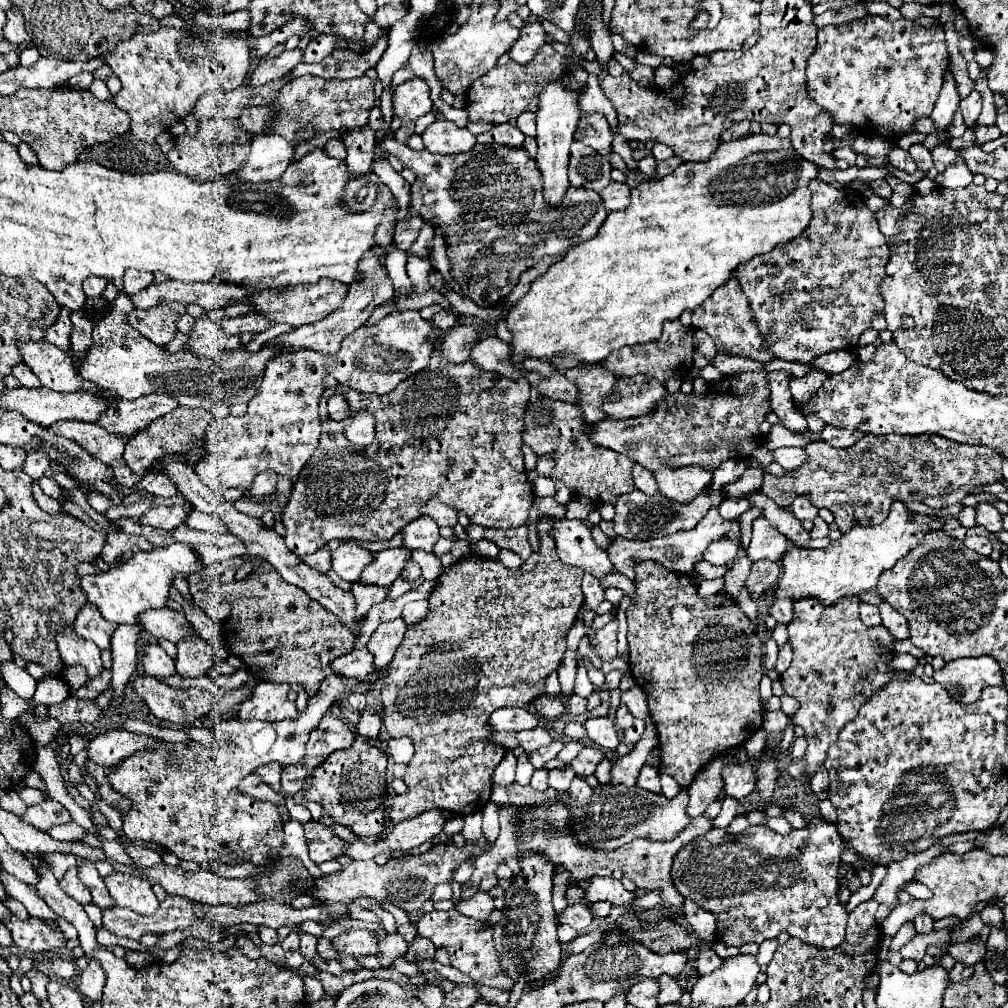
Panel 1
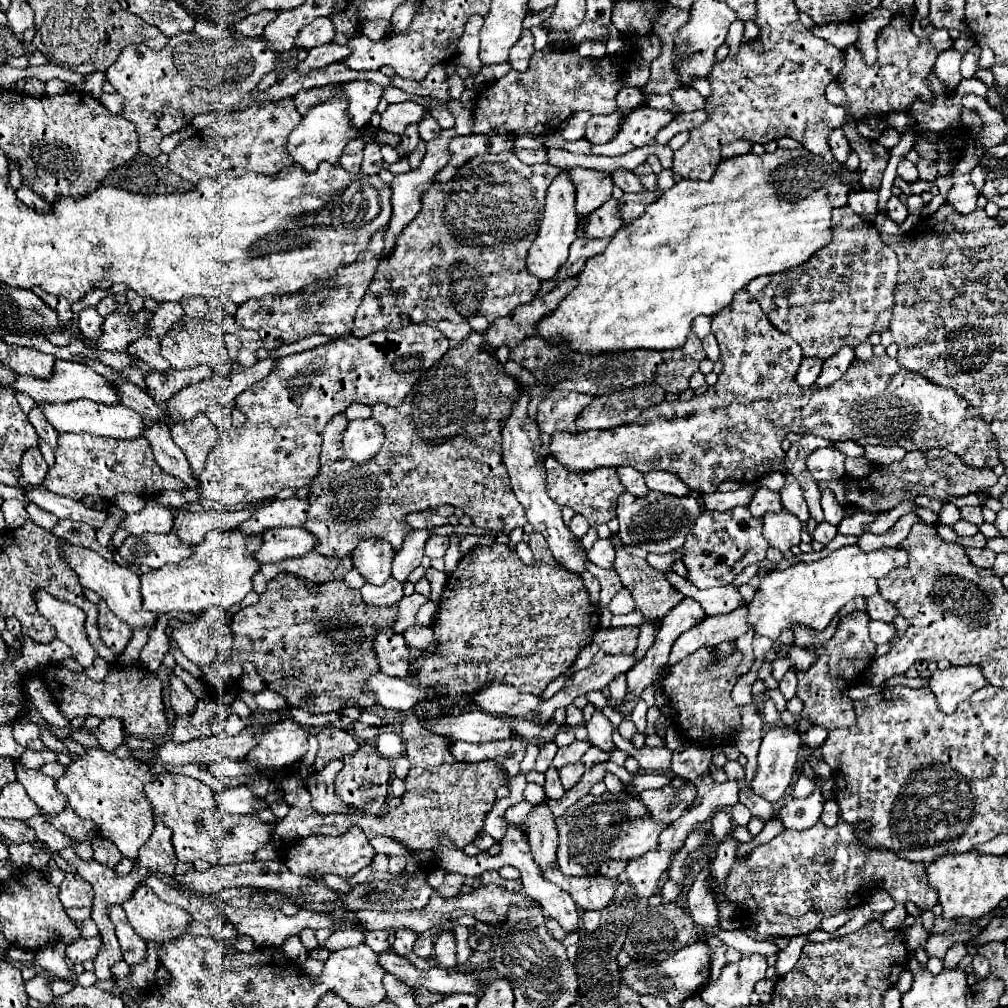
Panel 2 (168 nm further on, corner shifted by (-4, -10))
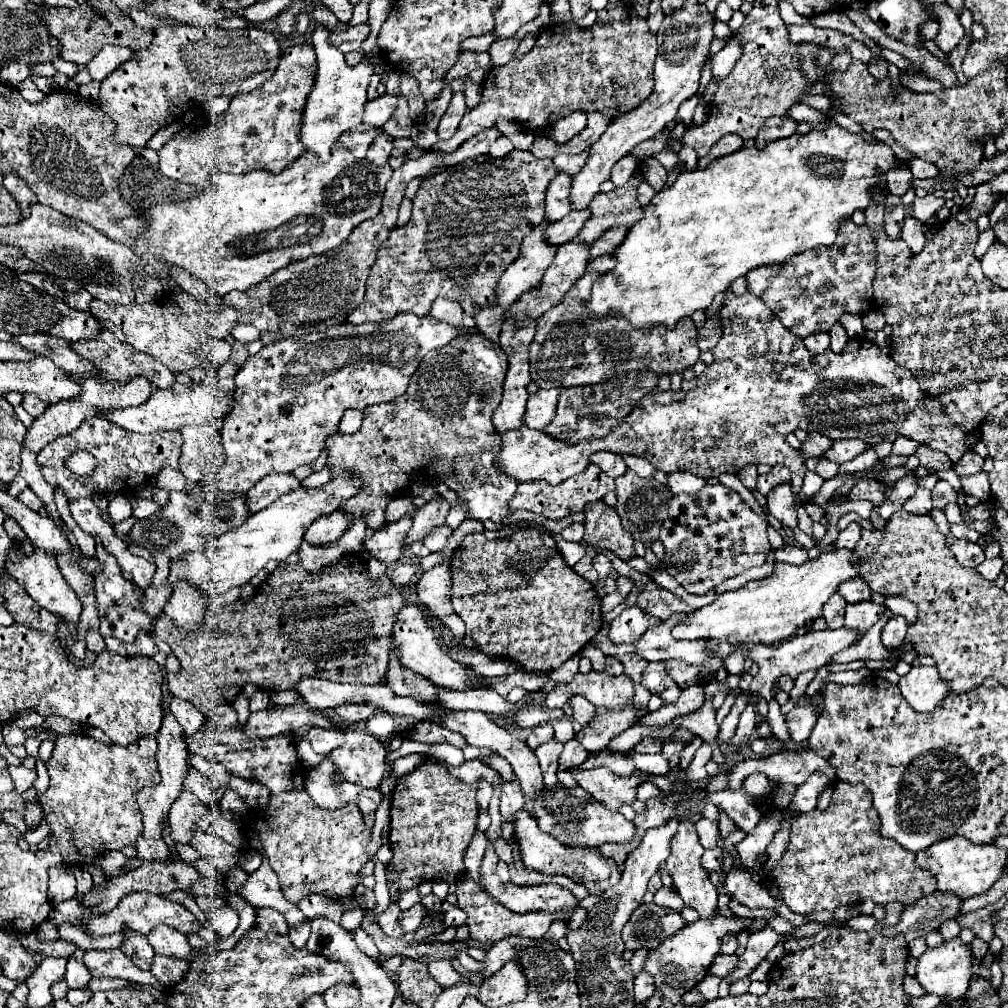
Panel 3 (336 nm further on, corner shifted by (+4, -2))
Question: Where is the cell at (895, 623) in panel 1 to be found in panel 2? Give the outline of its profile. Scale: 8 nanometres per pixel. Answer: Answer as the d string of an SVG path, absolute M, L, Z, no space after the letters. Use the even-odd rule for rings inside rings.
M874 595L874 597L868 597L868 613L872 619L878 619L878 621L884 621L884 623L894 623L894 619L898 617L898 611L896 607L892 607L892 603L884 601L882 595Z

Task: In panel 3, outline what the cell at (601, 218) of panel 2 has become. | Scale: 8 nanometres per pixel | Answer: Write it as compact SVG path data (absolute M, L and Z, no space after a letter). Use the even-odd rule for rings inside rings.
M584 209L584 211L572 211L564 219L556 221L556 223L550 223L548 231L544 233L546 239L548 239L548 243L552 243L552 245L564 245L564 243L572 241L580 233L580 229L584 227L584 223L586 223L588 217L590 217L588 209Z

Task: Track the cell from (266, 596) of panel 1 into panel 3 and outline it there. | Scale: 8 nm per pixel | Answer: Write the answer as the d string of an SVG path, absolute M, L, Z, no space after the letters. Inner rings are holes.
M342 555L340 559L336 559L334 563L330 565L324 565L318 573L308 573L304 569L302 563L294 563L294 565L286 565L286 567L276 567L268 579L256 587L254 591L254 597L248 601L248 603L232 603L232 605L208 605L208 611L206 611L206 617L204 617L204 627L200 627L200 631L180 631L176 629L176 625L172 625L172 619L168 619L164 613L158 615L156 623L154 623L154 633L166 641L176 657L180 659L182 663L182 669L178 673L168 673L166 675L166 685L168 685L168 691L170 695L174 697L180 697L188 703L192 703L204 717L212 717L214 715L214 709L218 705L228 705L232 703L240 689L246 685L246 683L252 683L264 691L280 691L280 689L292 689L296 685L296 681L300 677L322 677L322 679L328 679L328 681L336 681L336 683L360 683L360 685L376 685L384 675L386 675L386 669L388 669L388 655L390 655L390 647L392 647L392 625L396 621L394 617L394 611L400 609L400 605L404 603L404 597L402 593L392 585L390 579L368 579L368 565L362 557L354 557L354 555ZM276 607L288 607L288 611L280 611Z

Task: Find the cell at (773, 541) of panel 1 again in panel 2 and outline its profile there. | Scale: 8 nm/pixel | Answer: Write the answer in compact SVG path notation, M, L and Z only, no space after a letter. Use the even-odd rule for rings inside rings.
M782 509L780 513L768 513L764 519L764 537L768 545L778 549L780 553L790 551L790 547L800 545L800 531L802 523L792 513Z

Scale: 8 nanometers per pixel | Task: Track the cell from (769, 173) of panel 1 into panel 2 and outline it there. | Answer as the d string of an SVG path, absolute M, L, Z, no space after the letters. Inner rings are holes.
M776 149L776 153L772 153L772 155L770 153L764 153L764 155L746 153L746 155L722 159L710 181L690 181L690 179L678 181L658 201L650 203L646 207L644 215L640 215L640 219L632 219L630 225L616 231L616 235L610 239L604 253L594 255L592 259L588 259L584 263L584 269L576 275L574 291L562 299L562 303L556 307L556 311L550 311L550 315L546 315L544 319L540 319L540 323L536 323L534 335L542 337L544 341L556 341L554 347L568 347L570 351L578 351L578 353L590 355L590 357L610 353L610 351L632 351L632 349L666 351L666 349L676 349L676 347L684 345L694 317L716 315L720 309L724 309L724 307L728 307L728 303L732 303L734 291L744 289L752 279L756 279L760 275L772 275L772 273L780 273L780 271L788 271L792 267L798 267L804 261L808 261L820 247L830 243L830 225L832 225L830 211L832 211L832 207L846 205L846 197L850 193L850 187L846 183L840 183L840 179L838 179L840 169L842 169L840 163L828 165L822 161L822 157L812 155L806 149L794 149L794 151ZM776 173L786 173L786 179L780 179L778 185L774 181Z

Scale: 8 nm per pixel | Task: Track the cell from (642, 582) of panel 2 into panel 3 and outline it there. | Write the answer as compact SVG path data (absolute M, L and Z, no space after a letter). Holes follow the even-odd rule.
M604 501L592 503L592 507L588 507L584 515L584 543L594 543L600 549L608 549L620 559L634 557L634 539L632 535L628 535L628 531L624 531L614 507L608 507Z

